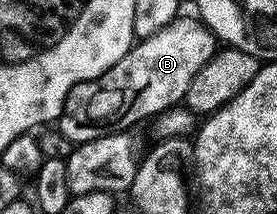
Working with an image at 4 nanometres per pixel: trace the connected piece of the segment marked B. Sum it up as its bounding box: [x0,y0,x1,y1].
[57,16,217,144]

